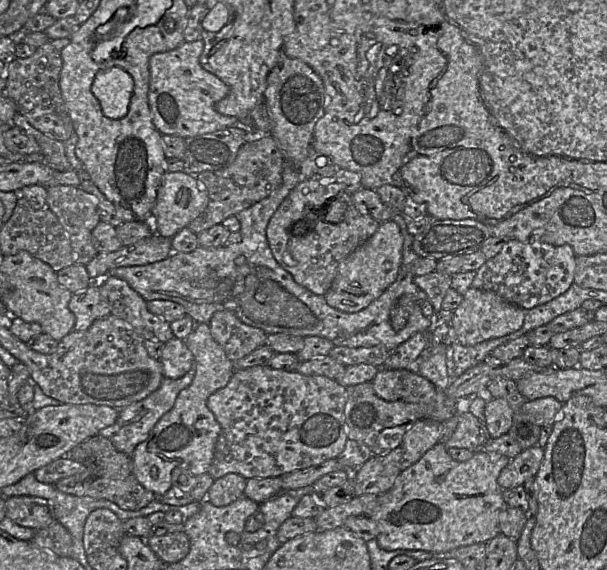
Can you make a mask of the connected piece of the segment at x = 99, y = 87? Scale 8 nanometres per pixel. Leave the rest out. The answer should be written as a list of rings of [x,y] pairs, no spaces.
[[[114,66],[100,70],[92,84],[103,113],[112,119],[123,118],[129,111],[134,80],[123,68]]]

